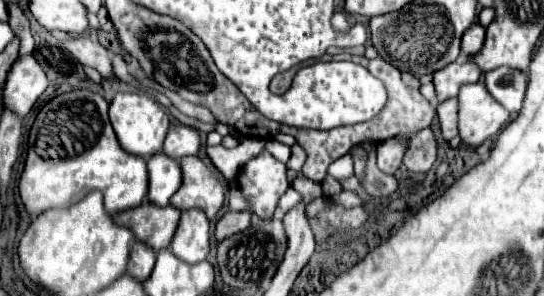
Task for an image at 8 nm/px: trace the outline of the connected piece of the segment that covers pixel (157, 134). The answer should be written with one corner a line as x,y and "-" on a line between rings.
117,93
109,105
109,119
115,129
117,141
125,151
141,155
143,159
149,159
151,155
159,153
163,149
163,141
165,141
165,135
169,129
169,115
149,95
145,95
145,93

